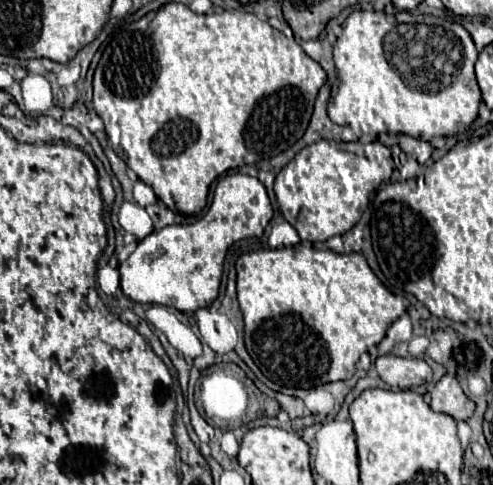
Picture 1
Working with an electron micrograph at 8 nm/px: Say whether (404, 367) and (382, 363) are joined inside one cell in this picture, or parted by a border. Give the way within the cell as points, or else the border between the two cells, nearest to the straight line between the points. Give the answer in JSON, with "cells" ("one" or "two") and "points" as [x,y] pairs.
{"cells":"one","points":[[393,362]]}

